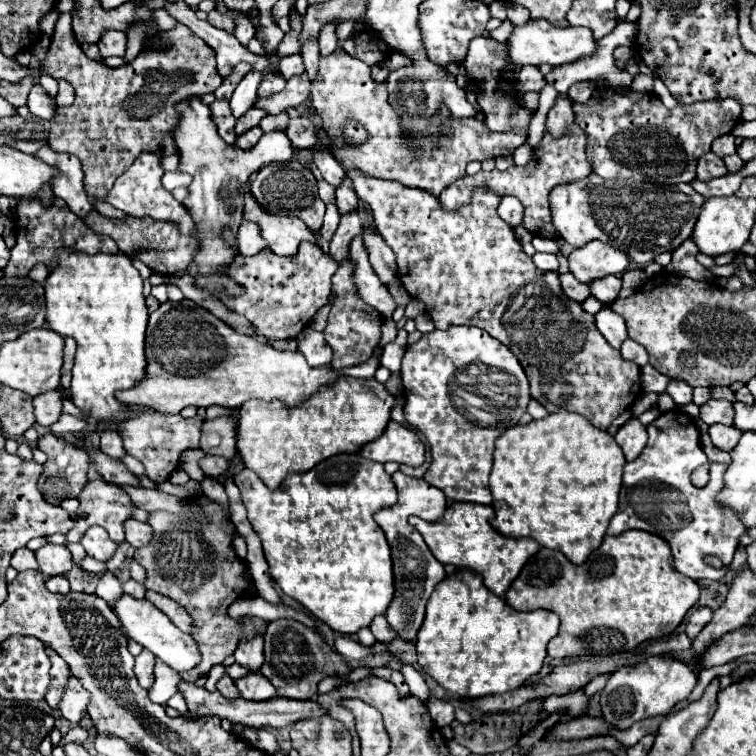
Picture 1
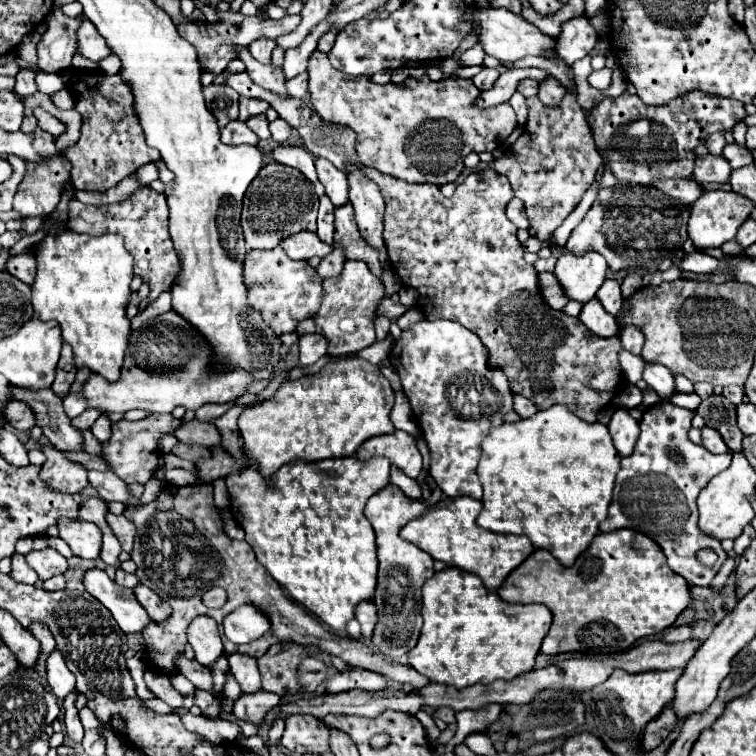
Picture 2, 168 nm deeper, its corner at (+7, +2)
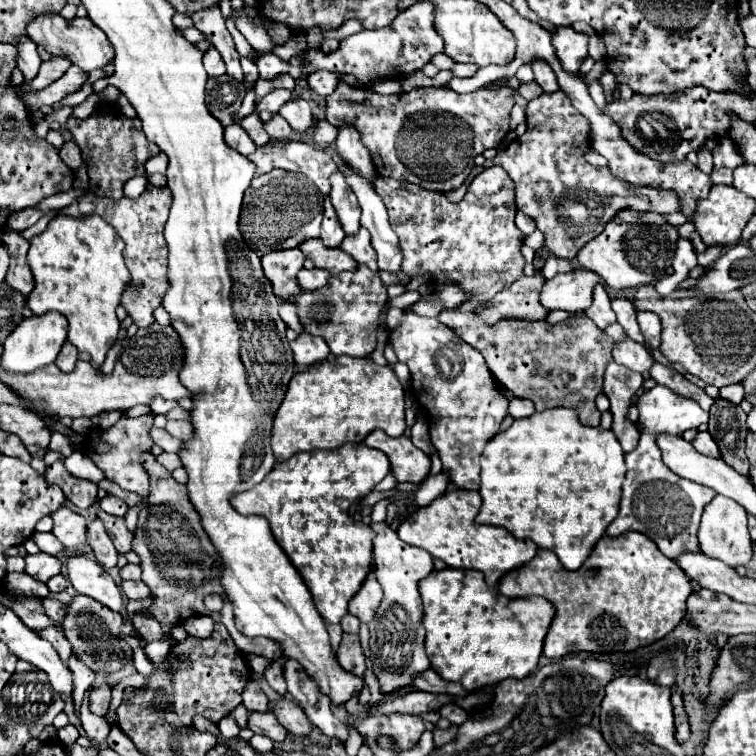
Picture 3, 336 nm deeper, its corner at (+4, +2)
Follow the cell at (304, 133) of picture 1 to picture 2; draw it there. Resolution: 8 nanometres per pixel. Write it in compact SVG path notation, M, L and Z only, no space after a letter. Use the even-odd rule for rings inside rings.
M276 119L276 121L270 123L270 131L272 131L272 139L274 139L276 143L286 143L286 139L290 137L292 127L290 127L286 121Z

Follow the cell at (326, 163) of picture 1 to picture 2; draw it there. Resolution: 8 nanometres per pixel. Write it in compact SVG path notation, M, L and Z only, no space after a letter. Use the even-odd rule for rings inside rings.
M316 159L314 165L318 171L318 179L326 187L326 195L330 197L330 201L334 205L344 205L348 201L348 179L346 179L346 175L340 169L336 169L332 163L328 163L326 159Z

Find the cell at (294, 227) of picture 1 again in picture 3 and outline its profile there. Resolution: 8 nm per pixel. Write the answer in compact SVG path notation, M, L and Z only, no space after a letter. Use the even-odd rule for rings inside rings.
M321 239L305 241L301 245L301 251L315 263L317 269L325 269L331 275L339 275L341 271L355 271L357 269L357 261L349 253L345 253L339 247L329 249L321 243Z

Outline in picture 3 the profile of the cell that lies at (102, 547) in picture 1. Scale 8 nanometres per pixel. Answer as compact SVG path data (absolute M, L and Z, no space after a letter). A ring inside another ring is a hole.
M61 507L51 513L53 517L53 535L65 545L65 547L77 547L85 543L85 533L87 533L87 521L79 513Z

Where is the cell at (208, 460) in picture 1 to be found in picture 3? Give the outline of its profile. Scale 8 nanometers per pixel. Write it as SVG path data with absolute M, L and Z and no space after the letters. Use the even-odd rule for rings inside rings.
M155 425L149 429L149 437L151 437L151 441L155 443L155 445L159 445L163 451L167 451L167 453L177 453L179 449L181 449L181 441L179 439L175 439L175 437L171 437L165 429L157 429Z

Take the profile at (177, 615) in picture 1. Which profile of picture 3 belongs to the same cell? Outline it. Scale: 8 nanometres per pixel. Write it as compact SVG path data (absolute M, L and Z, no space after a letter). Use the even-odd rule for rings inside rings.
M121 581L121 589L129 599L145 599L151 595L149 587L143 581Z

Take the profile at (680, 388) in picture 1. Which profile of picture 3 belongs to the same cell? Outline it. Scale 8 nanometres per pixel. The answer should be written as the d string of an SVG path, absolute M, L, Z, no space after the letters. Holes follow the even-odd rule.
M623 337L621 341L615 343L615 347L613 347L613 359L619 365L623 365L623 367L627 367L631 371L639 371L639 373L649 371L651 363L655 361L653 355L643 345L635 343L629 337Z

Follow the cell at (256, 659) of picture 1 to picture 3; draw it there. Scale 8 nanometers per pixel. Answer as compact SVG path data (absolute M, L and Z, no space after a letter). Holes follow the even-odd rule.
M247 685L243 691L243 705L247 707L247 711L259 711L259 713L267 713L267 705L269 699L265 697L265 693L261 691L259 685Z

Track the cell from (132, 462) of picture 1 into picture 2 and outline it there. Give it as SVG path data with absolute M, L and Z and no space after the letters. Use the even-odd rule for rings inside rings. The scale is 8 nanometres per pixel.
M90 429L82 432L84 437L84 451L93 454L102 456L102 445L96 440L94 435L90 432Z

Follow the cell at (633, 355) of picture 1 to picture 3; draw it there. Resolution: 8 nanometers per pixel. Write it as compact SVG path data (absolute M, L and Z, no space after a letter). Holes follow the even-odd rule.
M639 311L637 313L637 321L639 321L639 327L641 327L645 339L649 341L651 349L657 349L661 345L661 323L659 323L659 315L655 315L651 311Z

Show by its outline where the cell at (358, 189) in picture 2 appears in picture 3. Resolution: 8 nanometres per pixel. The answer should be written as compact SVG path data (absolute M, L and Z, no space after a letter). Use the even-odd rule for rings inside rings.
M353 125L339 127L335 151L339 151L339 155L343 155L343 159L347 159L347 163L351 163L351 167L355 167L355 171L363 171L363 175L367 175L367 179L371 179L371 183L373 183L375 167L371 163L371 155L367 151L367 147L361 143L359 131Z

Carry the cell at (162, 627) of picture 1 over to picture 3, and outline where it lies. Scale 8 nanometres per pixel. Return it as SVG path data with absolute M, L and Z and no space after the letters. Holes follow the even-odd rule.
M85 555L67 557L67 577L81 595L93 597L95 601L111 607L113 611L121 609L123 599L119 593L119 585L97 561Z

